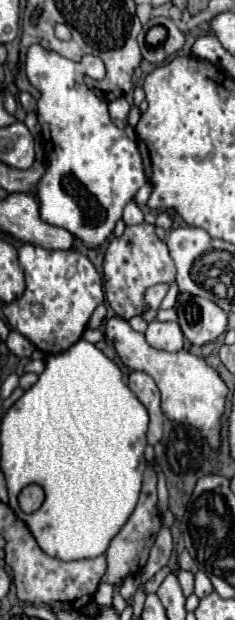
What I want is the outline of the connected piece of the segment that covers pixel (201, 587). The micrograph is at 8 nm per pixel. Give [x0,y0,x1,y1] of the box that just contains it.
[194,572,214,598]

